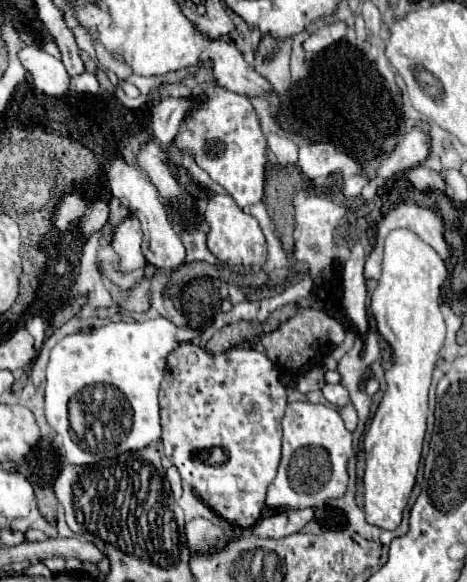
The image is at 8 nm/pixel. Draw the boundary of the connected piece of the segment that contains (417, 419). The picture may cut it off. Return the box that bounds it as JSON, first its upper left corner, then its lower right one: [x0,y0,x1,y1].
[365,229,447,529]

